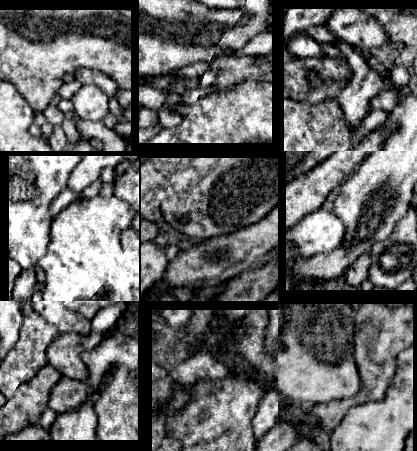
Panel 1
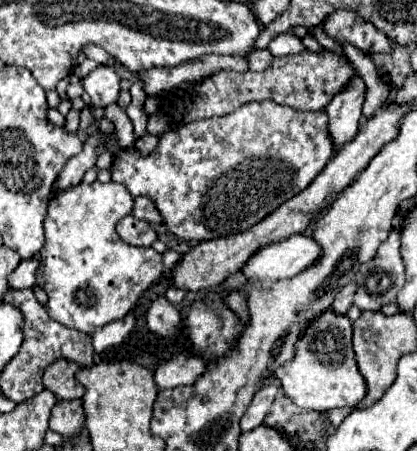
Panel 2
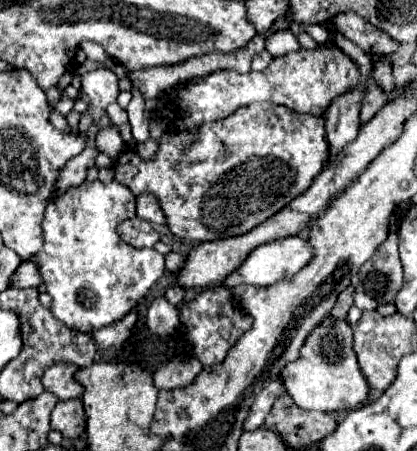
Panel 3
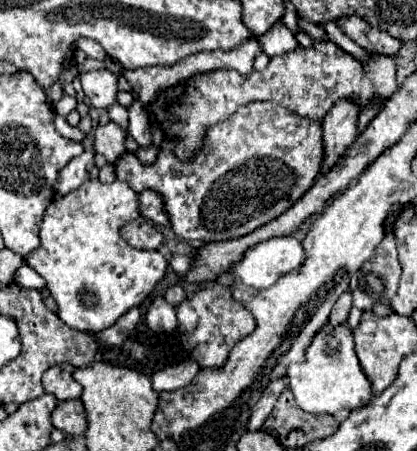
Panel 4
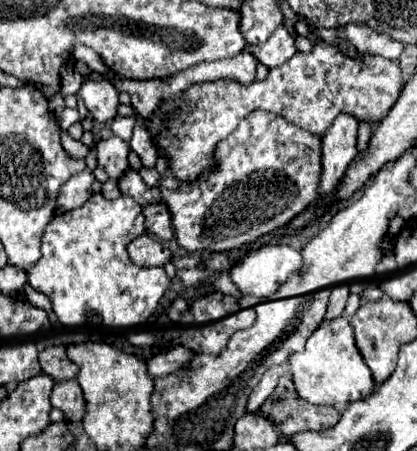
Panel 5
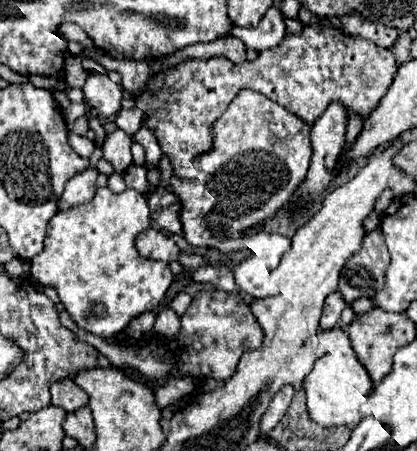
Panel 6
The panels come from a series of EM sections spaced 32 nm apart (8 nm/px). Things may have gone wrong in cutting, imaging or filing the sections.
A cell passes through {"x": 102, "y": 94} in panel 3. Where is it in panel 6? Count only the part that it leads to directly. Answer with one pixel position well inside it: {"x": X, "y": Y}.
{"x": 104, "y": 94}

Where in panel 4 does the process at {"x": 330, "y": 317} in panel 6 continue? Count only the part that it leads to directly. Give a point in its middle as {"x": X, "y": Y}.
{"x": 340, "y": 314}

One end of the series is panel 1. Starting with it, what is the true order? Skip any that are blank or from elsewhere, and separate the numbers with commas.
1, 2, 3, 4, 5, 6

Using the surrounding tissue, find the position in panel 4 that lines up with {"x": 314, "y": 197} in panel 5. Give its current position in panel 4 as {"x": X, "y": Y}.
{"x": 312, "y": 186}

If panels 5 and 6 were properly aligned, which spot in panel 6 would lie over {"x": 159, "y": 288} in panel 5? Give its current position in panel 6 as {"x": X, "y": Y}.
{"x": 163, "y": 281}

